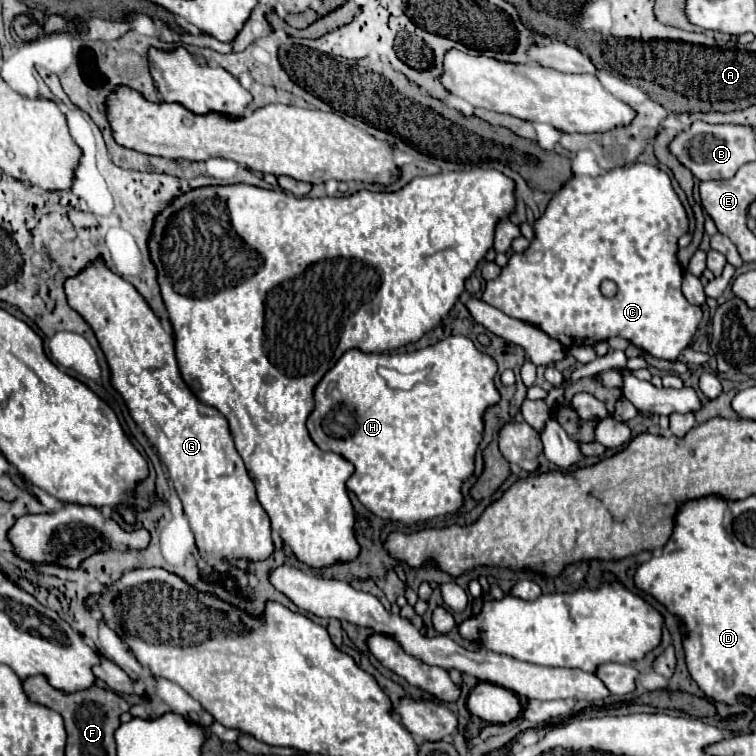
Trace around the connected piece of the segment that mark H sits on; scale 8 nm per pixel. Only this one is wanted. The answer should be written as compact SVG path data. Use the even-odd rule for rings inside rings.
M465 335L447 337L421 351L399 353L363 353L349 349L335 367L323 377L315 389L315 411L307 419L311 439L325 451L333 451L353 463L355 473L347 481L347 489L377 517L399 521L405 525L423 523L433 517L455 513L463 505L463 483L475 473L475 453L483 439L483 415L501 399L495 387L497 363L481 353ZM379 365L431 369L429 383L417 383L413 389L389 389L377 375Z

